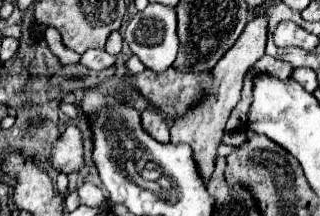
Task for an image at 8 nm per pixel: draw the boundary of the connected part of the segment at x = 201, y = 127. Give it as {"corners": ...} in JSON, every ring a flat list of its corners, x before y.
{"corners":[[254,17,254,19,248,21,248,25,244,27,238,41,232,45,232,49,212,69,212,87,208,89,208,93,204,93,204,97,196,105,192,105,184,115,176,117,176,121,172,123,172,129,170,129,172,143,176,143,176,145,186,143,186,145,192,147,196,163,200,163,200,175,204,177,204,181,208,181,212,171,214,171,216,149,220,145,220,139,222,139,222,133,226,129,228,117,230,117,232,109,236,107,236,103,240,99,244,75,264,55,266,25,268,25,266,17]]}

